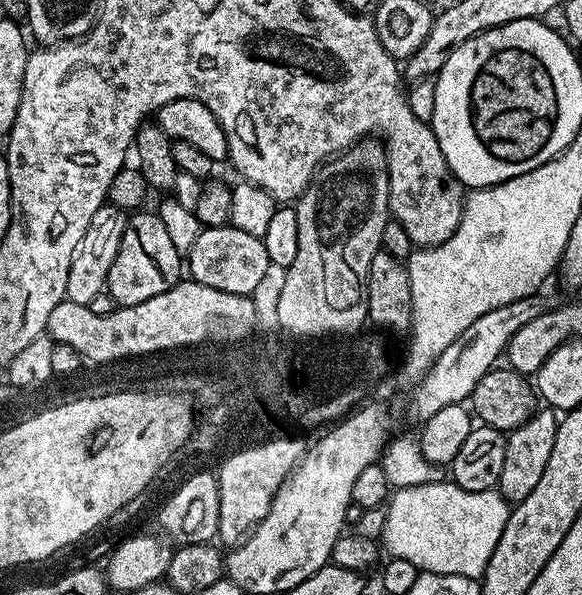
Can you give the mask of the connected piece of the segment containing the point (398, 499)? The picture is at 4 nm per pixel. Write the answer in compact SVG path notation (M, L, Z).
M392 438L381 455L384 474L392 488L406 487L388 498L385 522L379 541L389 557L407 559L423 573L463 575L480 579L485 574L491 551L507 527L510 502L496 488L487 491L467 491L452 480L433 481L430 485L415 485L421 473L432 472L432 465L422 457L416 438Z

